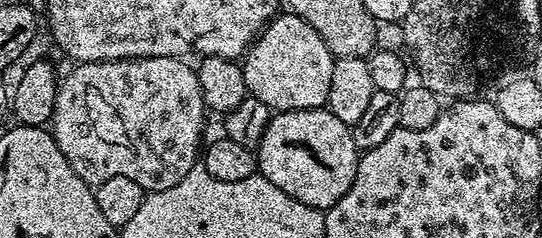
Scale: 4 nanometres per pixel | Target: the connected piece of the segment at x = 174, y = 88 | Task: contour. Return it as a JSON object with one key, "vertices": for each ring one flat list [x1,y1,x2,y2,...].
{"vertices":[[166,56,165,58,141,58,140,60,102,60,92,64,76,63,75,68,67,77,63,76,58,81,58,92,56,94,55,112,49,123,50,131,55,137,61,154,73,166,73,170,86,184,97,185,109,178,133,178,137,186,141,186,144,193,156,192,157,190,169,190,169,186,177,186,189,170,197,167,197,161,201,156,201,143,199,139,203,136,203,116,205,109,201,98,201,86,199,85,199,74,194,67,187,65,186,59,178,56]]}

